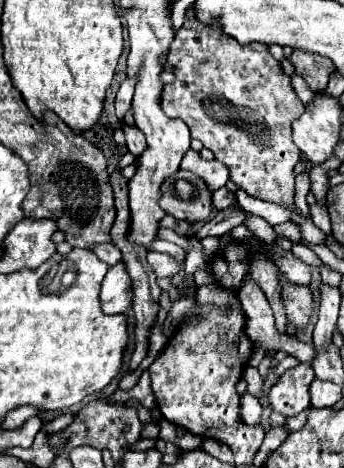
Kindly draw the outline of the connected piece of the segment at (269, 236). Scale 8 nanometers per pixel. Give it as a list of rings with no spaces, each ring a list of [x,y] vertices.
[[[248,213],[245,226],[266,244],[276,244],[286,251],[290,251],[294,245],[288,238],[275,233],[274,228],[266,220],[254,214]]]

